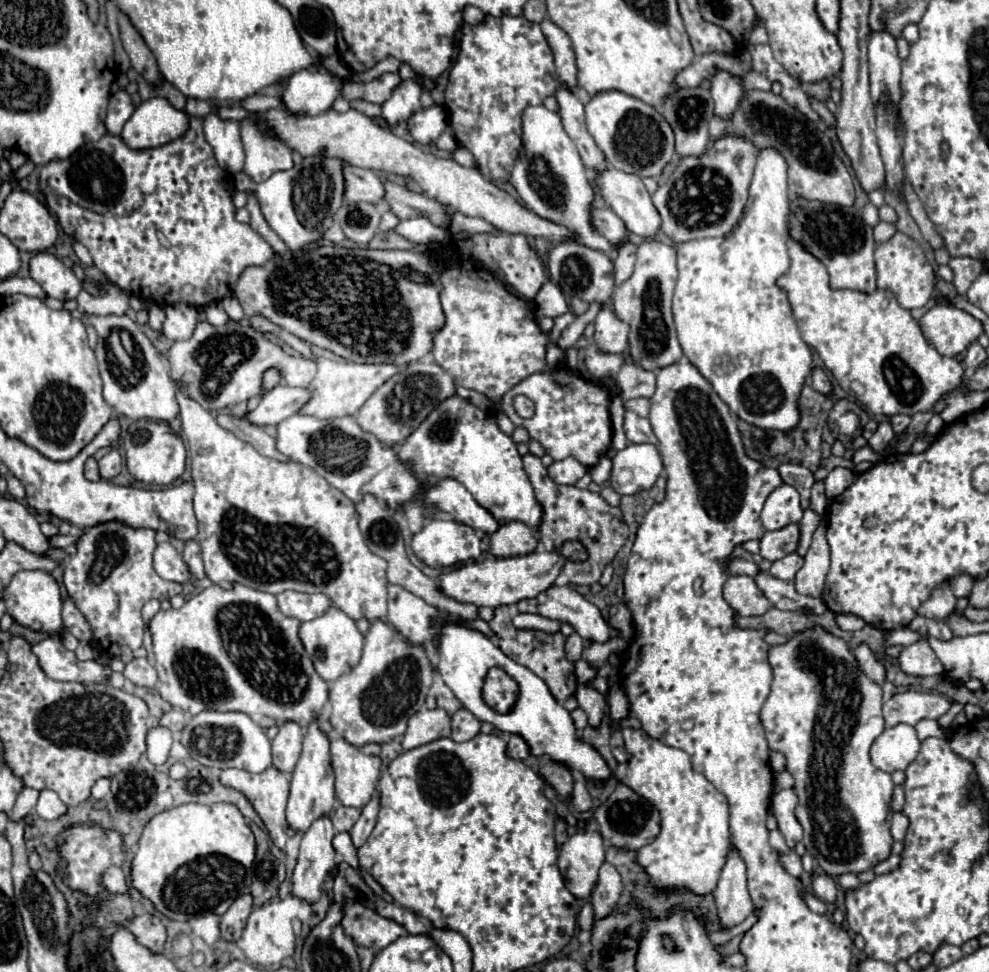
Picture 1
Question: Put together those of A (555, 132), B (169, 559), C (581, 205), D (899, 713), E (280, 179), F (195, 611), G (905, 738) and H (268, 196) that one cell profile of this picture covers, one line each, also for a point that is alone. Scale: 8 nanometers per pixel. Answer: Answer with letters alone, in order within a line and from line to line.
A C
B
D
E H
F
G

